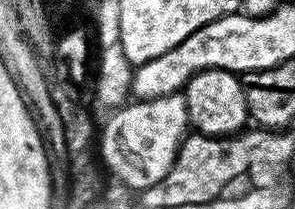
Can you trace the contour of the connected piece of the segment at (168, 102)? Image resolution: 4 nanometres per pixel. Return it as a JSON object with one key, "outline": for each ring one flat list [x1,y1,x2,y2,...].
{"outline":[[177,92,148,101,133,101,113,109,98,134,98,153,103,169,133,192,158,184,176,162,176,151,190,130,183,93]]}

